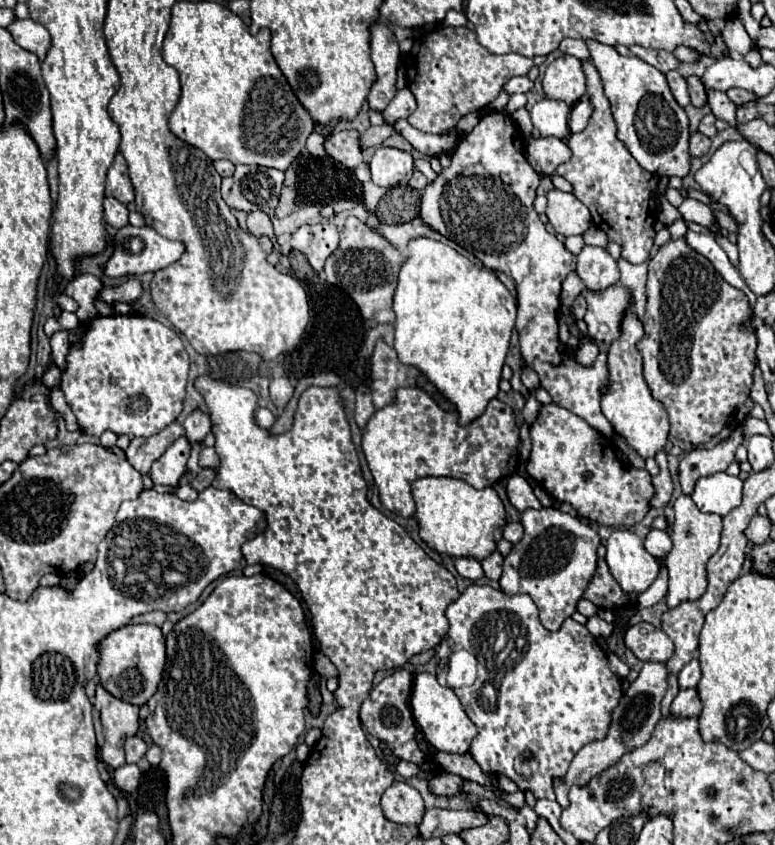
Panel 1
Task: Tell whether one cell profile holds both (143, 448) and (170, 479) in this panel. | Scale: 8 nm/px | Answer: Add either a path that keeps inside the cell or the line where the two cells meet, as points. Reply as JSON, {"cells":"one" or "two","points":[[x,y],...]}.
{"cells":"two","points":[[150,474],[153,463],[160,459],[163,453],[177,439],[184,436]]}

